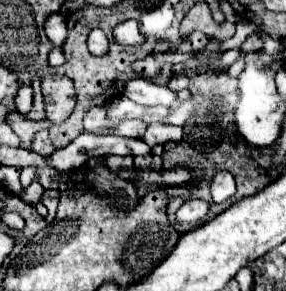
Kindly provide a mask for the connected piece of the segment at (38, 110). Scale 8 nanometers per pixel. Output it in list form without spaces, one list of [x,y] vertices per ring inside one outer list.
[[[33,78],[33,90],[35,90],[33,108],[25,114],[25,118],[29,118],[29,120],[43,120],[45,118],[45,106],[43,106],[43,94],[41,94],[39,78]]]

